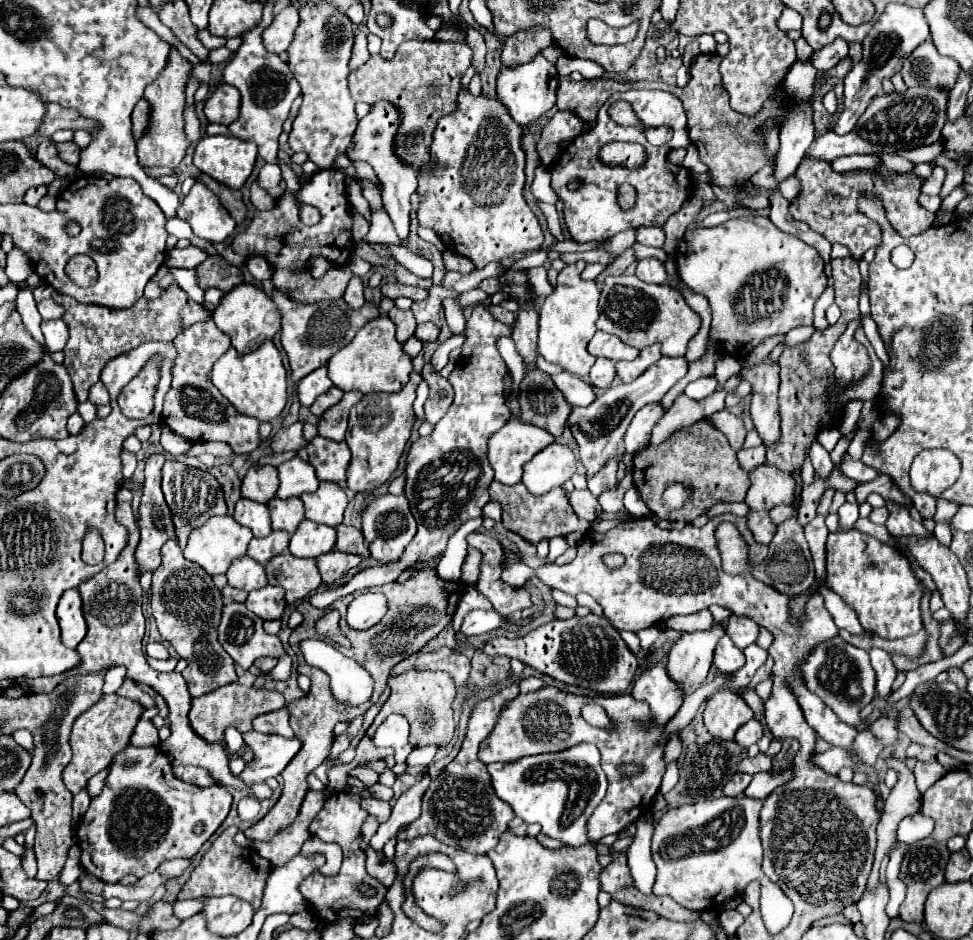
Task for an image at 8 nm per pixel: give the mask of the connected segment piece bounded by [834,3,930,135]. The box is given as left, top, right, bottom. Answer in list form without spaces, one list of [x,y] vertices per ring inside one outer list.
[[[888,3],[886,5],[884,13],[878,17],[878,21],[874,21],[872,29],[868,31],[868,35],[862,41],[862,47],[864,47],[862,59],[858,63],[854,63],[850,73],[844,77],[844,97],[846,97],[844,111],[840,111],[840,117],[834,125],[834,131],[838,135],[844,135],[844,133],[854,129],[862,111],[880,93],[882,81],[890,79],[894,73],[898,73],[902,69],[902,61],[920,43],[924,43],[928,39],[930,39],[930,31],[928,31],[928,23],[926,23],[922,11],[910,9],[910,7],[900,5],[900,3]]]

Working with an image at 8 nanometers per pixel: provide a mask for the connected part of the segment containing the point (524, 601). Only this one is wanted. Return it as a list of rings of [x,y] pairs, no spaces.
[[[482,565],[480,567],[480,577],[478,577],[478,583],[476,583],[476,589],[480,593],[484,593],[490,603],[494,605],[494,609],[508,617],[510,613],[514,611],[522,611],[526,607],[532,605],[530,601],[530,593],[526,589],[520,589],[520,587],[512,587],[508,583],[504,583],[500,579],[500,573],[504,571],[506,565],[502,567],[490,567],[490,565]]]

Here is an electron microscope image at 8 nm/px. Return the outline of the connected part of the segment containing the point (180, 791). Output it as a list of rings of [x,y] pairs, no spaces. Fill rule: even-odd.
[[[128,747],[126,751],[116,755],[110,775],[104,781],[102,793],[92,799],[90,809],[86,811],[86,827],[82,817],[82,825],[76,829],[76,843],[84,849],[84,835],[86,835],[88,855],[90,855],[90,863],[80,863],[80,865],[84,867],[86,873],[98,877],[100,881],[118,883],[124,875],[130,875],[130,873],[136,877],[144,877],[152,873],[162,861],[176,859],[176,857],[190,859],[210,839],[210,835],[222,825],[222,821],[230,811],[230,805],[232,805],[232,795],[222,785],[212,785],[204,789],[204,787],[196,787],[192,783],[184,783],[176,779],[168,757],[158,747],[156,751],[154,747],[144,747],[144,749]],[[128,761],[134,761],[134,765],[126,767]],[[198,821],[206,823],[206,829],[202,835],[192,833],[192,827]]]

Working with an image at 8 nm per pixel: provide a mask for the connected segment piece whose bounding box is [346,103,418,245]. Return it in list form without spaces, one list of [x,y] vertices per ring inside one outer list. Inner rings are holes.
[[[376,103],[372,111],[358,121],[356,133],[352,137],[352,143],[346,151],[346,155],[356,161],[362,159],[370,163],[382,183],[382,199],[384,199],[384,209],[390,215],[396,233],[402,241],[402,245],[408,245],[408,235],[410,235],[410,195],[418,187],[418,173],[412,167],[402,165],[394,151],[392,151],[392,141],[394,141],[394,129],[398,127],[398,111],[394,111],[388,103]]]

